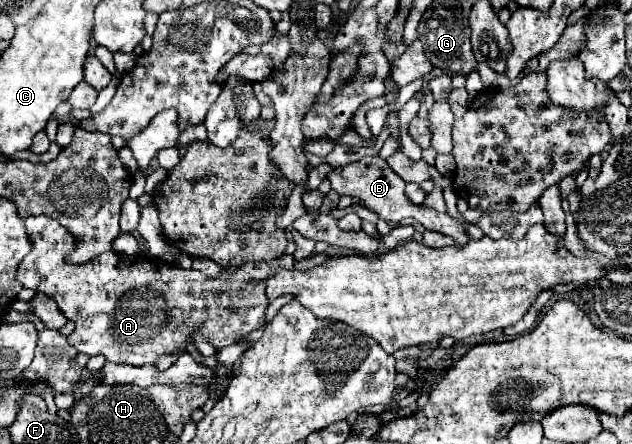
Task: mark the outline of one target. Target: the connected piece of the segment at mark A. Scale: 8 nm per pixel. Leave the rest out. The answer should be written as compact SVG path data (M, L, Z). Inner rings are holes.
M29 216L25 228L33 250L17 270L17 280L23 288L47 294L57 302L65 318L75 322L69 342L77 352L103 354L111 362L131 366L157 364L161 356L187 354L187 342L193 342L195 330L201 330L213 348L223 348L239 336L263 328L269 306L265 282L277 268L295 268L295 258L281 254L275 260L243 264L233 274L223 272L209 278L199 270L183 270L147 254L127 256L113 250L85 264L71 264L65 262L65 256L75 250L77 240L59 222L47 216Z

